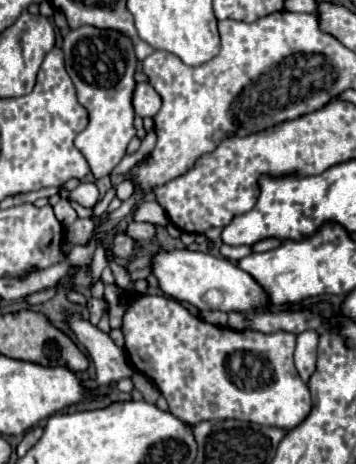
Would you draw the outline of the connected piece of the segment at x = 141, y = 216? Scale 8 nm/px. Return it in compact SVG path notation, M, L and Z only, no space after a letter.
M142 202L140 206L136 206L132 218L136 222L148 222L154 226L168 226L166 212L162 210L162 206L158 202Z

